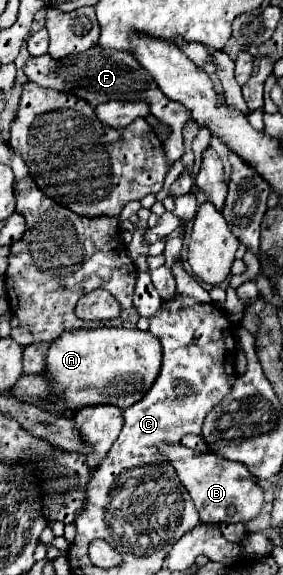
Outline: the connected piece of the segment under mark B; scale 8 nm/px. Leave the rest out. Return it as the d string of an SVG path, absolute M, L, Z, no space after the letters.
M175 444L175 446L163 446L163 454L171 460L173 468L179 474L179 480L187 488L187 492L193 498L193 504L201 516L201 522L211 524L237 524L237 522L251 522L261 512L261 506L265 502L265 490L257 484L257 480L251 476L247 468L243 468L241 462L231 462L219 454L213 452L197 452L187 446Z

